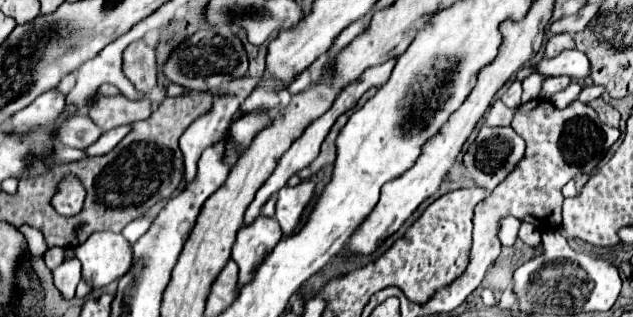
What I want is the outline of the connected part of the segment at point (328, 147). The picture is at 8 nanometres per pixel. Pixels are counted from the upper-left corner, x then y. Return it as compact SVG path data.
M345 112L343 116L339 116L337 118L337 122L333 124L333 128L331 128L331 132L329 132L329 136L325 138L325 142L323 142L323 146L321 146L321 154L307 166L307 168L303 168L301 172L299 172L299 176L301 178L309 178L311 174L317 174L323 166L329 166L329 164L333 164L335 162L335 140L337 140L337 134L339 134L339 130L345 126L345 122L347 122L347 118L351 116L351 112Z

